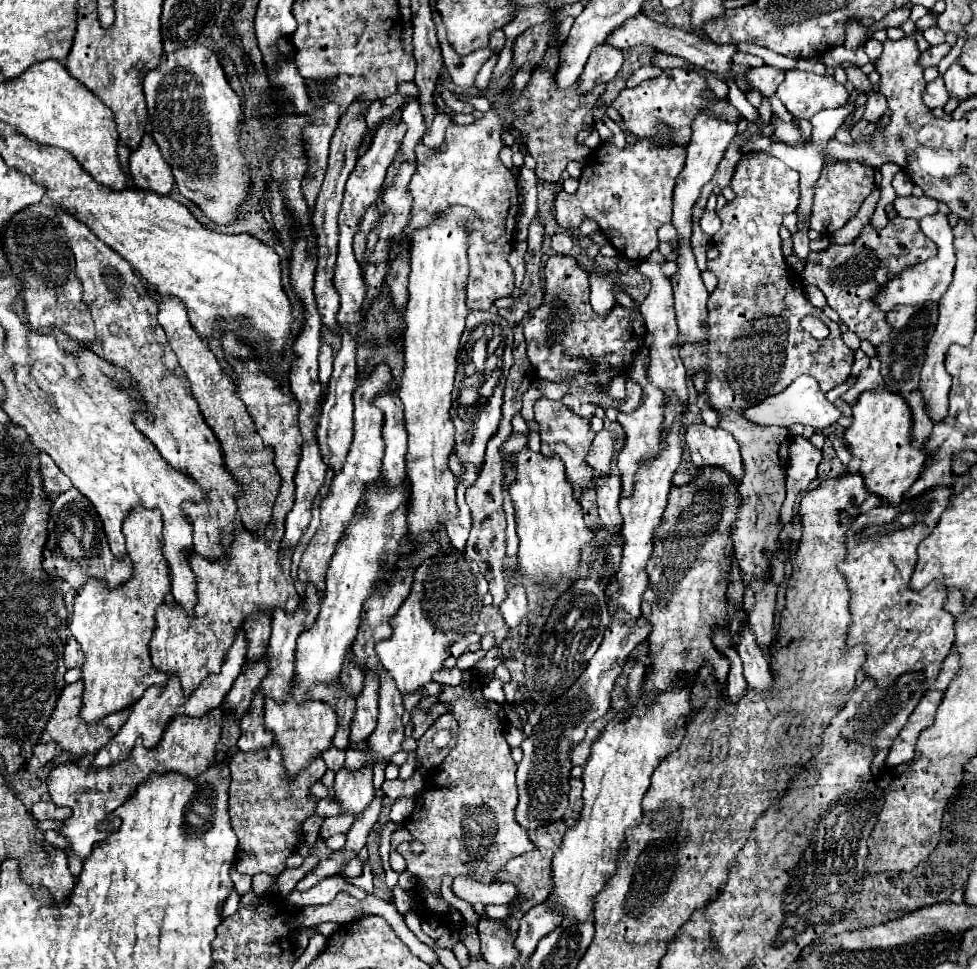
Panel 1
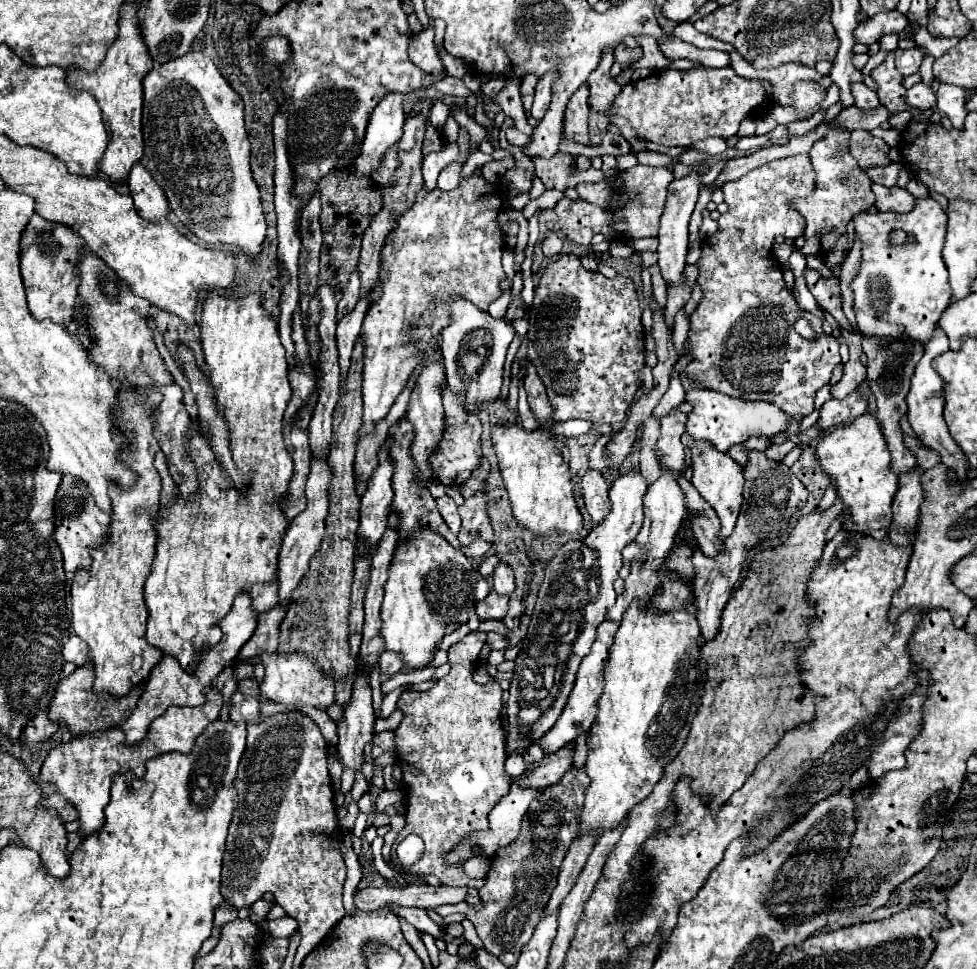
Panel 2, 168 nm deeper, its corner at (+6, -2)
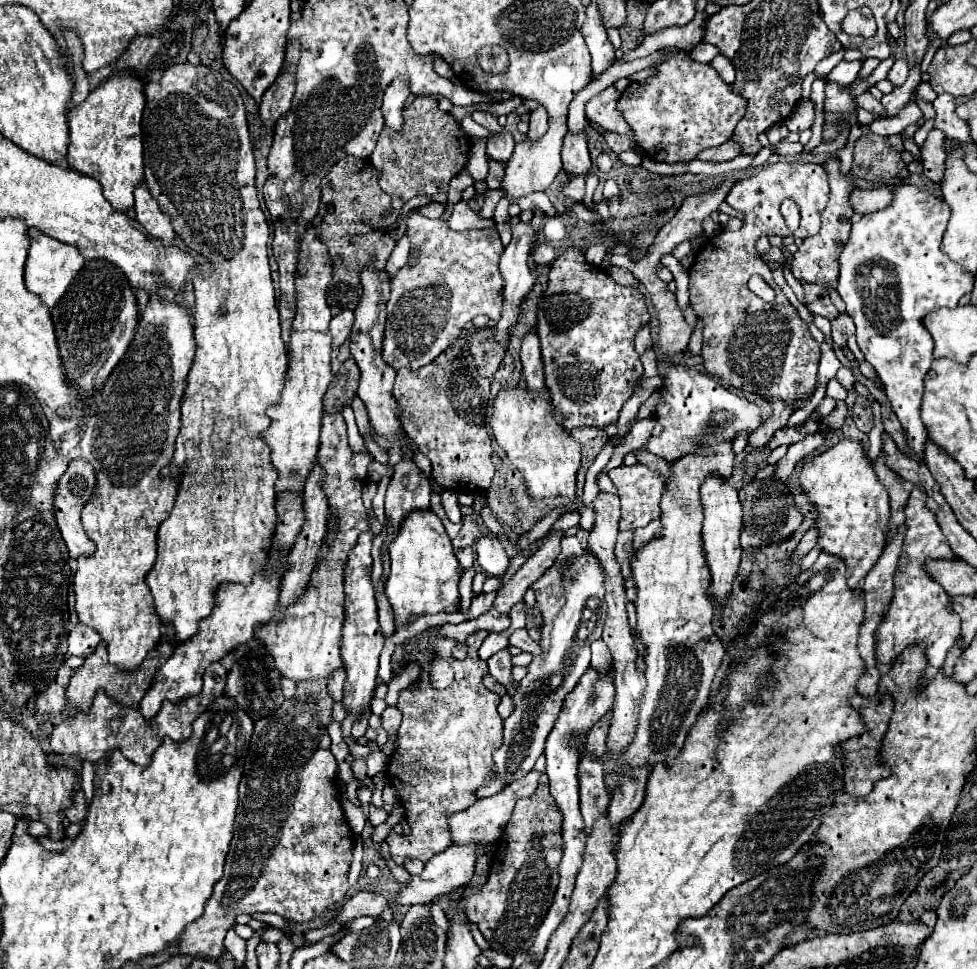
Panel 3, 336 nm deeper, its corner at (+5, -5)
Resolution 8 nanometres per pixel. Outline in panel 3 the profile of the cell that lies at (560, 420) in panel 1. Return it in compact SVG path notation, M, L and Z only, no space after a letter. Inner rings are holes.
M531 329L521 341L521 363L523 363L523 377L527 387L543 389L543 361L541 361L541 347L535 329Z

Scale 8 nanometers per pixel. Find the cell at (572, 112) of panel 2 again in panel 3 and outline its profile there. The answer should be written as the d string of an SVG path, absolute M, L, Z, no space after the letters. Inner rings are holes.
M567 133L565 141L563 141L561 157L563 157L563 169L569 179L573 179L577 175L587 175L593 167L591 159L589 159L585 135Z

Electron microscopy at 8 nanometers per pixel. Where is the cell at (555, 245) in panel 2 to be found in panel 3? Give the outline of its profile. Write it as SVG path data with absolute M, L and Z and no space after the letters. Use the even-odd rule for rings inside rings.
M539 243L535 249L533 249L533 261L537 265L551 265L555 259L555 249L547 243Z

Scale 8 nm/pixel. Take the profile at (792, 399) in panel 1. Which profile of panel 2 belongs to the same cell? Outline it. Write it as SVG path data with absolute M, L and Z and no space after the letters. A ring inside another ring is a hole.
M692 388L686 394L686 400L694 406L694 410L688 414L686 420L686 432L694 440L708 440L712 442L718 450L726 452L730 444L740 444L746 442L748 438L758 438L758 436L774 436L778 432L784 432L794 420L788 412L780 410L772 402L746 402L738 398L730 398L720 392L710 392L704 388Z

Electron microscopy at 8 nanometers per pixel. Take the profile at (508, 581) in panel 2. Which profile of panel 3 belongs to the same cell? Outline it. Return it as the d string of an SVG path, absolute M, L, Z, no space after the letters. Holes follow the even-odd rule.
M485 531L475 541L475 547L477 547L477 561L483 567L483 571L493 577L503 577L507 571L507 565L509 565L509 557L507 557L501 541L497 539L497 535Z

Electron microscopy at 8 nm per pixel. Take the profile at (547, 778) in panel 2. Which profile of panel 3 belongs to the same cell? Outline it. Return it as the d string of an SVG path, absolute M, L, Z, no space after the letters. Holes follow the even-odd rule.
M529 771L523 779L511 783L511 787L505 787L501 793L487 797L487 799L479 799L469 809L451 815L449 817L449 831L451 831L453 845L465 845L471 841L485 841L491 845L497 843L505 831L505 825L509 823L509 817L511 817L511 811L513 811L517 799L531 795L531 791L535 791L535 787L537 787L537 781L539 781L539 771Z

